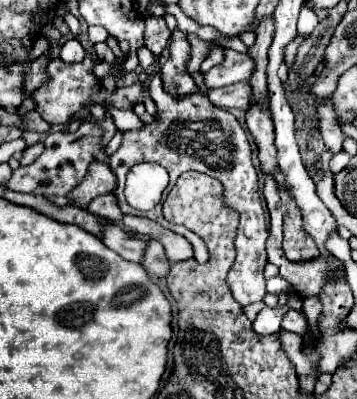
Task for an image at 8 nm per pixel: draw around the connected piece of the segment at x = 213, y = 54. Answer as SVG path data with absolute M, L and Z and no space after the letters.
M218 46L216 50L210 50L208 58L206 58L206 60L202 62L202 66L200 66L200 72L206 72L206 70L210 70L212 66L218 66L222 60L224 60L224 52L222 52L222 46Z

